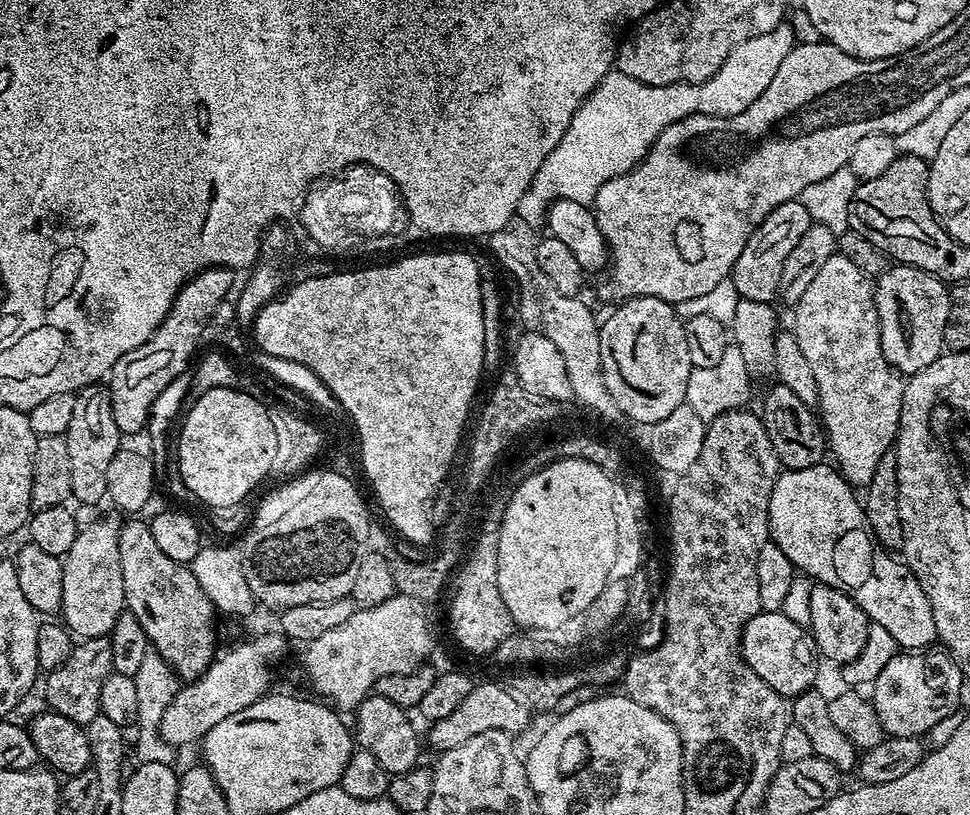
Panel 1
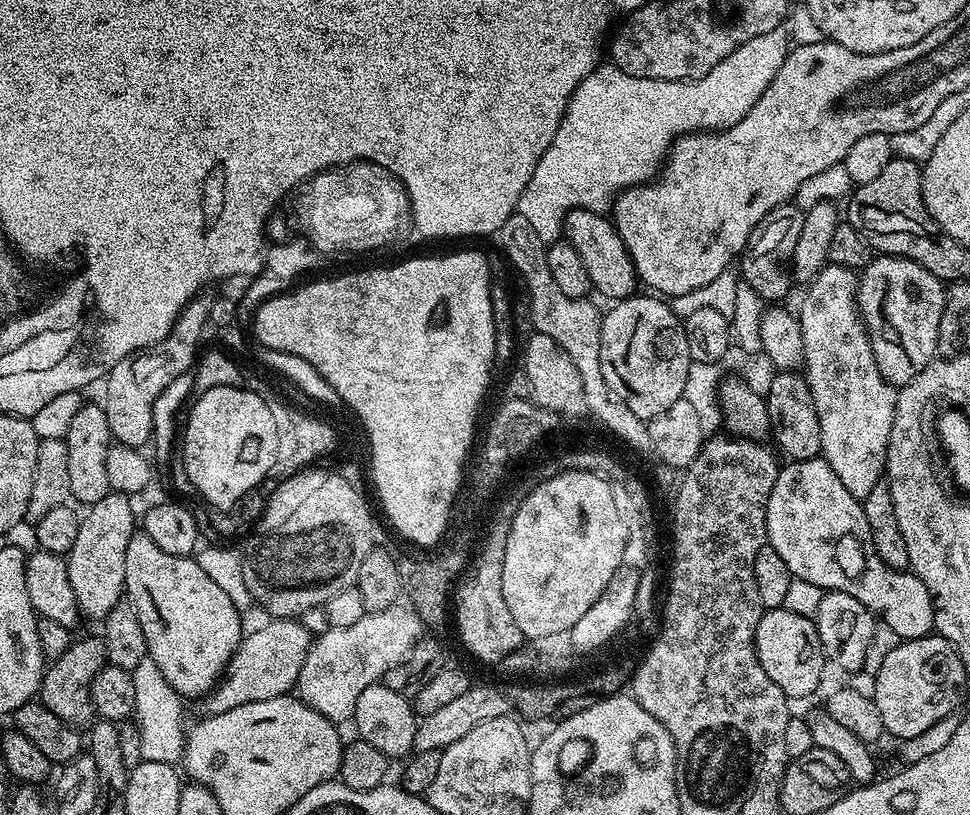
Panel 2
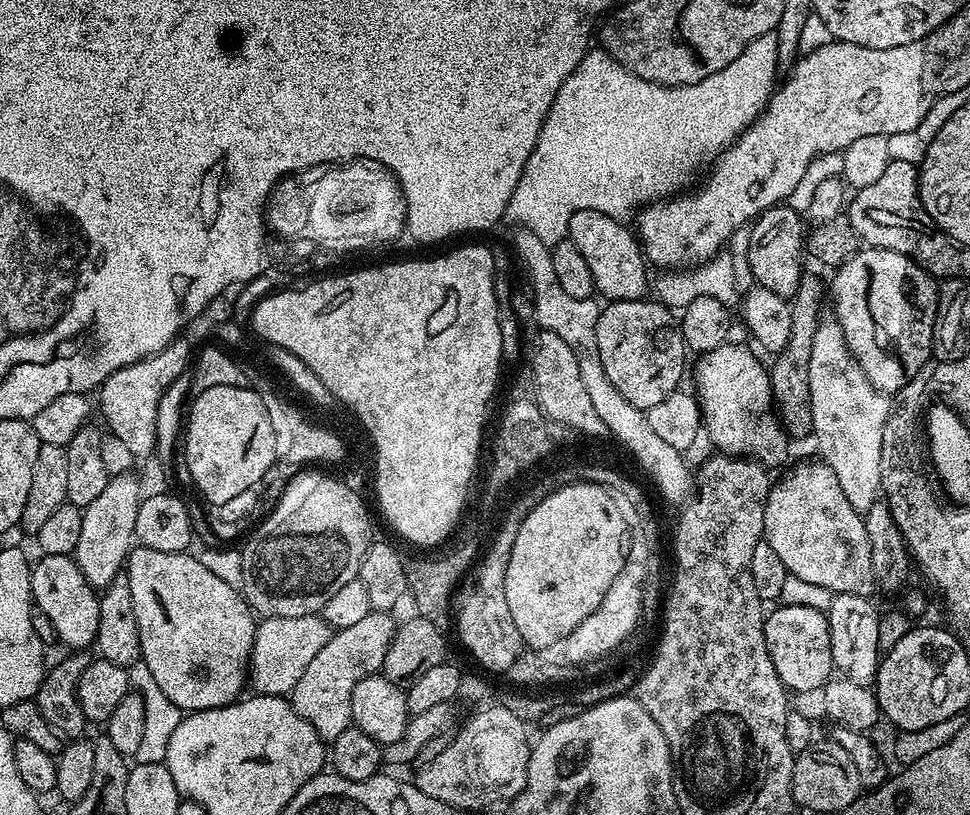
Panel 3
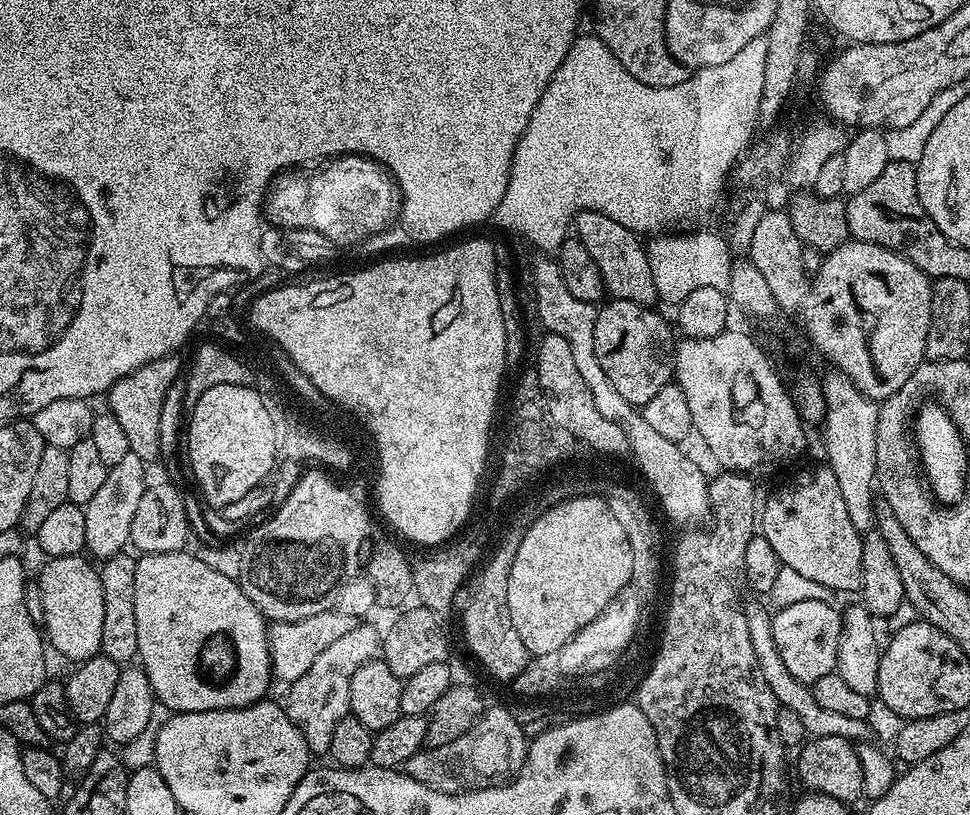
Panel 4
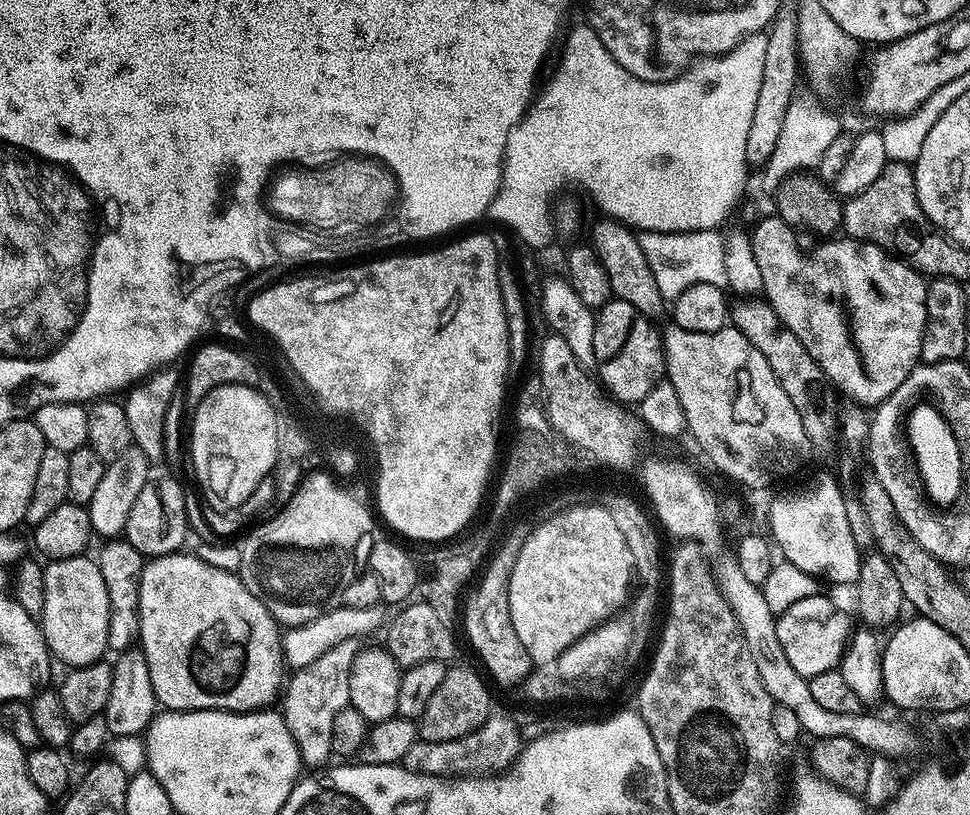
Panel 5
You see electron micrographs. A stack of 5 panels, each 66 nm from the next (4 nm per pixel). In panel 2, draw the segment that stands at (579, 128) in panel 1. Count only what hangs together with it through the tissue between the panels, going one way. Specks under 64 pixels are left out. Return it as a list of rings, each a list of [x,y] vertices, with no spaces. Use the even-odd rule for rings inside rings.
[[[781,26],[758,38],[750,38],[750,42],[738,46],[738,50],[718,62],[718,66],[701,80],[634,78],[634,74],[626,74],[611,62],[597,64],[574,90],[554,140],[534,166],[534,174],[530,174],[530,182],[526,182],[526,190],[522,190],[522,198],[516,204],[518,215],[530,222],[545,246],[555,244],[561,239],[568,212],[575,208],[591,212],[611,209],[616,197],[625,188],[647,184],[659,173],[668,149],[679,136],[685,136],[687,132],[733,128],[739,120],[746,118],[750,106],[762,98],[766,86],[774,82],[774,74],[778,74],[782,62],[786,62],[790,51],[786,29]]]

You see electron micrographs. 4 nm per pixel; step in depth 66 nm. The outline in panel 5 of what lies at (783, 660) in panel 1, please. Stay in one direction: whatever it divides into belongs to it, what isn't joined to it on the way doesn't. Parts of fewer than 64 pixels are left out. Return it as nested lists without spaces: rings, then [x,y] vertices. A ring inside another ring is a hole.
[[[817,594],[794,602],[794,606],[779,613],[776,621],[778,640],[782,642],[786,658],[790,658],[790,666],[794,666],[794,670],[806,678],[833,671],[844,657],[854,631],[851,618],[830,597],[824,595]]]

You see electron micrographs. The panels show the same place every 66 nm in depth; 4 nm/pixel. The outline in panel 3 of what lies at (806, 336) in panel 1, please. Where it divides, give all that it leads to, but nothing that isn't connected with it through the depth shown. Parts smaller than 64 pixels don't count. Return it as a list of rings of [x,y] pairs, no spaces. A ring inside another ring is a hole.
[[[834,318],[821,319],[817,326],[809,384],[813,416],[810,436],[816,439],[819,459],[834,470],[850,506],[863,514],[882,496],[882,430],[886,430],[890,400],[866,378],[860,363],[852,357],[842,326]]]

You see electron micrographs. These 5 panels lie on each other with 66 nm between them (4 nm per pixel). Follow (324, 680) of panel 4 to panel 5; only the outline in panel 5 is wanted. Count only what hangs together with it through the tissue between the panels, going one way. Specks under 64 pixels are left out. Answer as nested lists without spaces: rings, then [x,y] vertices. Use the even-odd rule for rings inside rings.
[[[347,640],[334,646],[334,650],[322,654],[318,662],[310,662],[310,666],[295,669],[283,689],[282,717],[298,748],[301,765],[308,767],[309,764],[312,767],[309,769],[319,769],[329,763],[328,759],[333,759],[330,729],[333,726],[334,714],[338,710],[349,707],[350,670],[357,651],[358,644],[355,640]],[[319,764],[324,765],[319,766]]]

